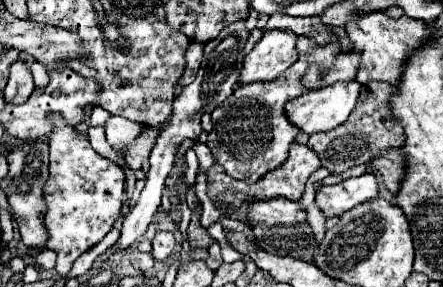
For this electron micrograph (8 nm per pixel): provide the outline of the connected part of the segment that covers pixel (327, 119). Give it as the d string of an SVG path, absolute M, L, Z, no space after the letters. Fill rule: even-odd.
M338 81L328 87L320 87L320 89L312 89L308 93L302 93L300 97L288 101L284 109L286 109L288 119L296 127L306 131L308 135L318 133L318 131L330 131L330 129L346 123L348 115L352 113L352 107L356 105L360 89L362 89L362 85L358 81Z

